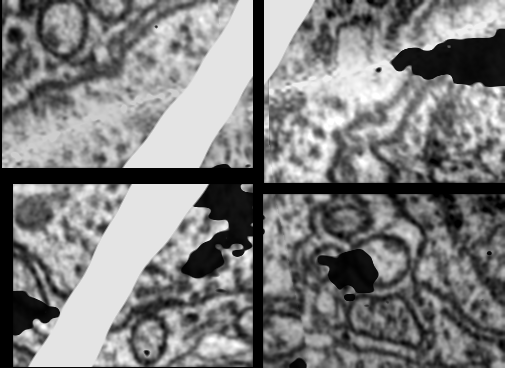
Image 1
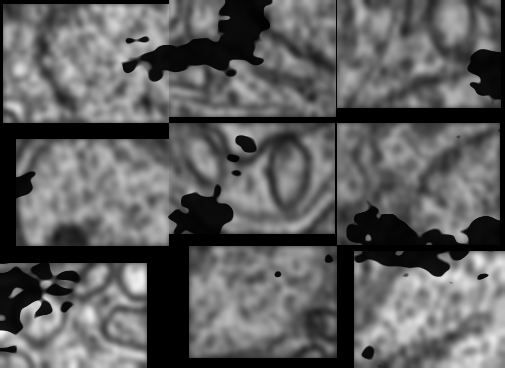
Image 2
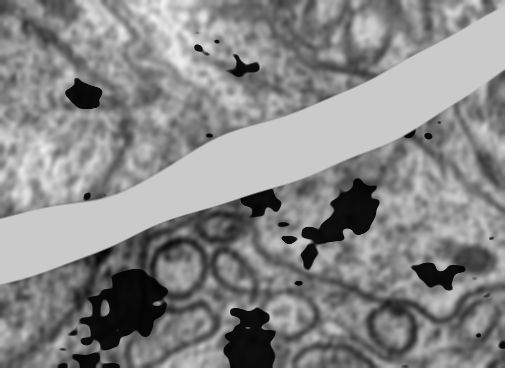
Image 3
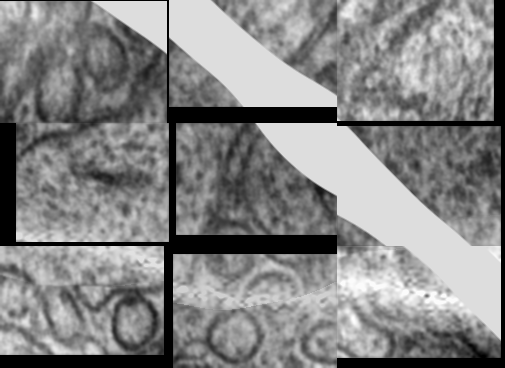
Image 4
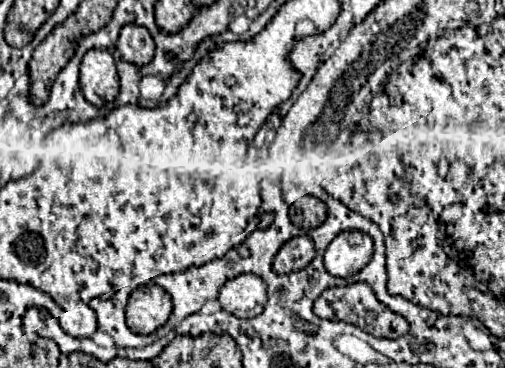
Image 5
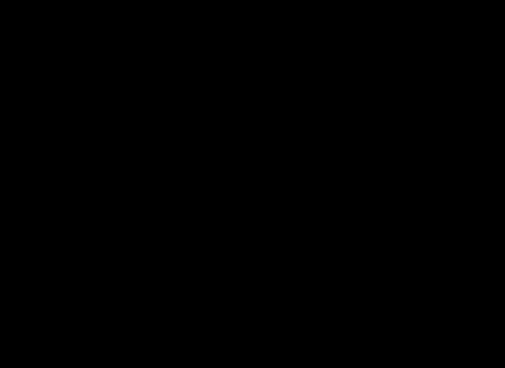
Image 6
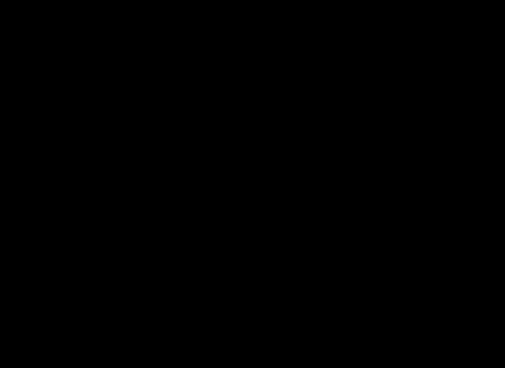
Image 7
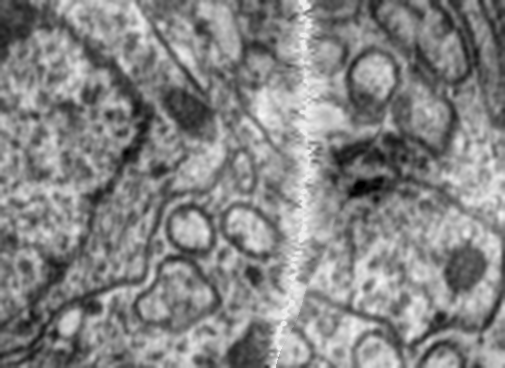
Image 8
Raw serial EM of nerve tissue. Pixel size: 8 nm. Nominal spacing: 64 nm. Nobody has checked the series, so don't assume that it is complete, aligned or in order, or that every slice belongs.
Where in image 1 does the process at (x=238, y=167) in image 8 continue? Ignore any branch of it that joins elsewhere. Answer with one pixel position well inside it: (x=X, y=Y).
(x=346, y=221)

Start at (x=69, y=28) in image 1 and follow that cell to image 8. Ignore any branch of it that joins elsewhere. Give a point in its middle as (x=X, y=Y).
(x=371, y=78)

